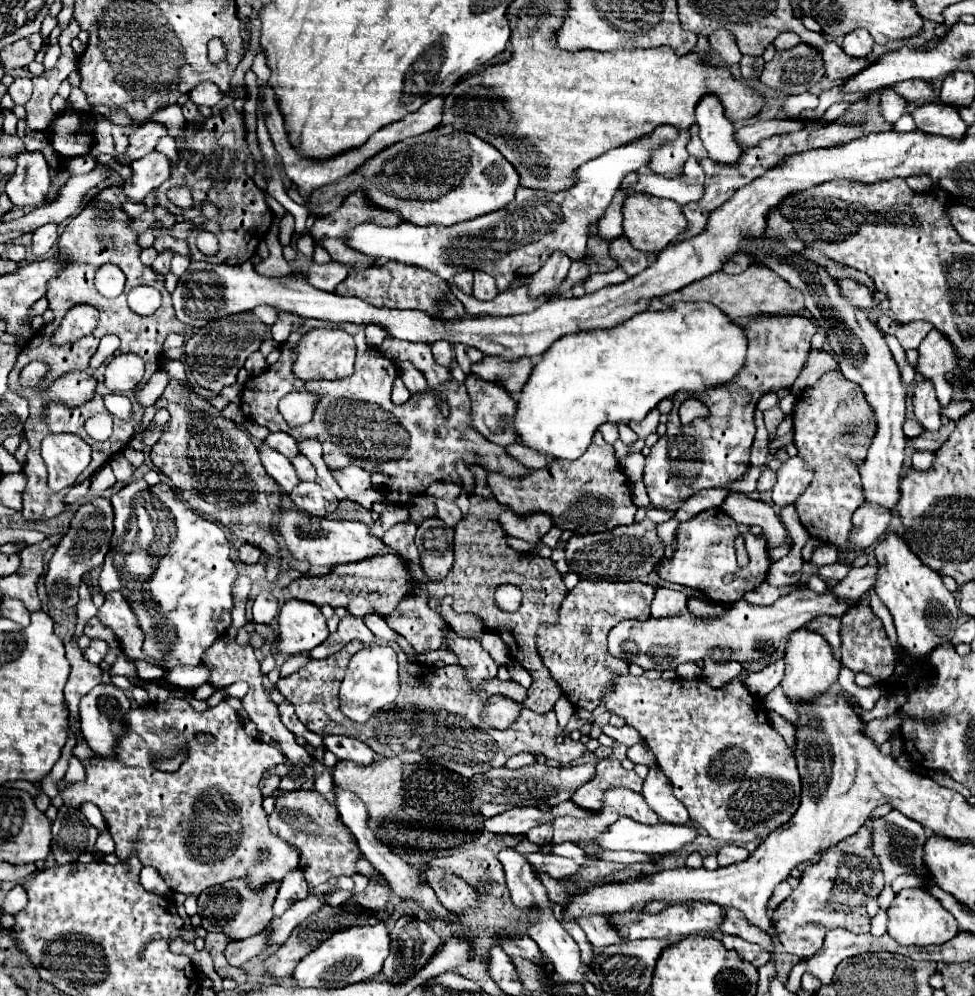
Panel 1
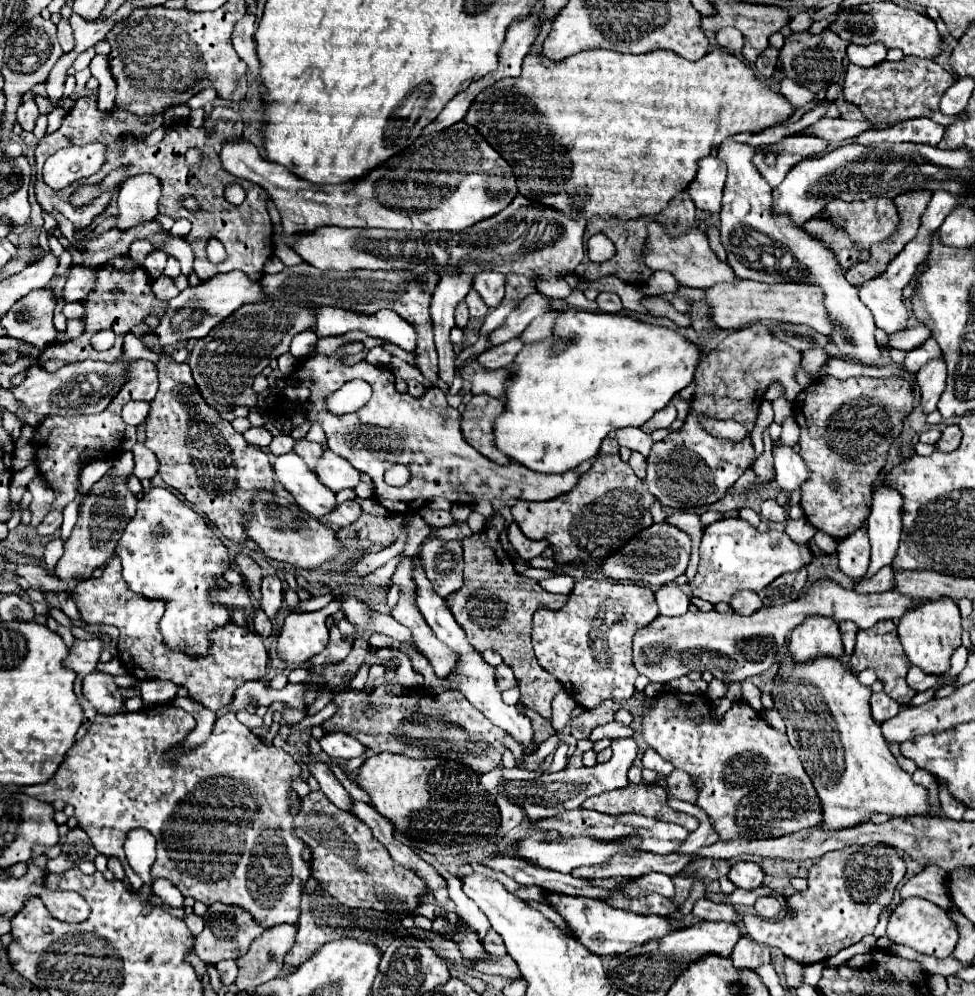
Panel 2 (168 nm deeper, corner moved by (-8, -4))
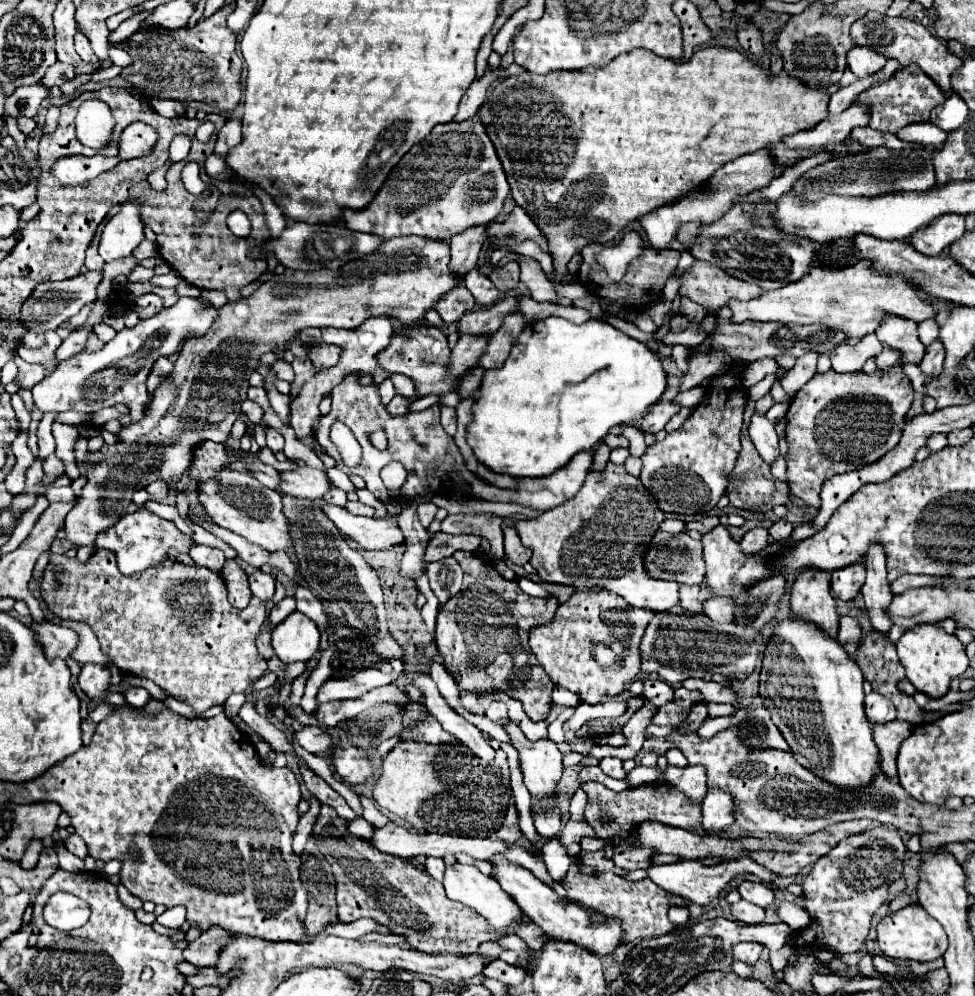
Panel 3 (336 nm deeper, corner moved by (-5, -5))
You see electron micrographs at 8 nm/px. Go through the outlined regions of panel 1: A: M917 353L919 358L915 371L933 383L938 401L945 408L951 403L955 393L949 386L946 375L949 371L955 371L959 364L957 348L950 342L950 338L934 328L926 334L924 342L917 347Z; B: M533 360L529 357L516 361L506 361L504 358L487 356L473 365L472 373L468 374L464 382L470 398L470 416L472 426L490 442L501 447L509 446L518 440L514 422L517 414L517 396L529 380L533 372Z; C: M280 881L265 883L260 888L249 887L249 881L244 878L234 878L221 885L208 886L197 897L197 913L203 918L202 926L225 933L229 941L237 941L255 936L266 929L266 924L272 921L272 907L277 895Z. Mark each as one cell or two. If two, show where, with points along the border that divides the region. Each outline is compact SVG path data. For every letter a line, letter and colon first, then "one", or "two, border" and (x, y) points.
A: one
B: two, border (472, 373), (485, 380), (498, 381), (516, 397)
C: one

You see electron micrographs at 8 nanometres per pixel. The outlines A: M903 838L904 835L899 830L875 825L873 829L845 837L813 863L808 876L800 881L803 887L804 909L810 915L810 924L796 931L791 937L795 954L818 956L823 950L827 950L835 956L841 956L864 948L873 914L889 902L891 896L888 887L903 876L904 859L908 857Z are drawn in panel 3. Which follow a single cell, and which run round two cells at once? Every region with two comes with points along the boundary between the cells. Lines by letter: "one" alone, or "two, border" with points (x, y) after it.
A: one

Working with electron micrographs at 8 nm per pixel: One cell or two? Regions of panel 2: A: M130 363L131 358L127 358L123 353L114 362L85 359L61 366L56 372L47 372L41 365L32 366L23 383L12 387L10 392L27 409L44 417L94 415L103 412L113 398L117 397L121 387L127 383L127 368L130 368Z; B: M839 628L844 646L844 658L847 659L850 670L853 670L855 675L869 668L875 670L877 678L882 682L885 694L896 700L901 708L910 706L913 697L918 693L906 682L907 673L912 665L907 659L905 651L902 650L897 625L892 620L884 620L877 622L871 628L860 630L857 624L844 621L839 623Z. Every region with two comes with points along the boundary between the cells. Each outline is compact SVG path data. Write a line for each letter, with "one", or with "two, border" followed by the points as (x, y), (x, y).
A: one
B: two, border (859, 629), (855, 636), (852, 653), (846, 658)

